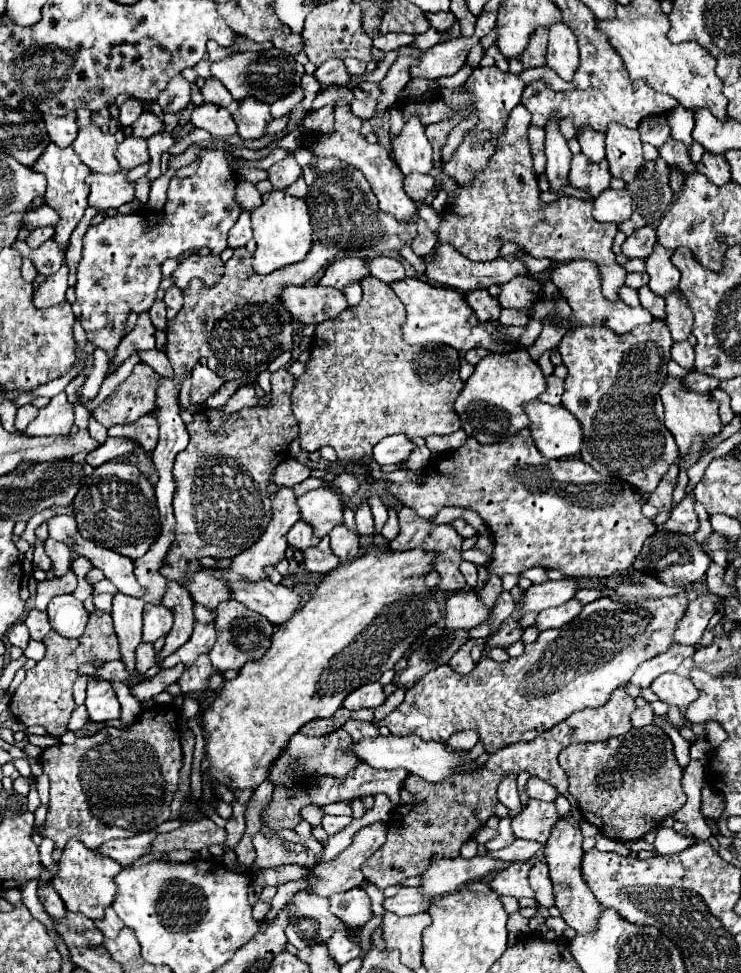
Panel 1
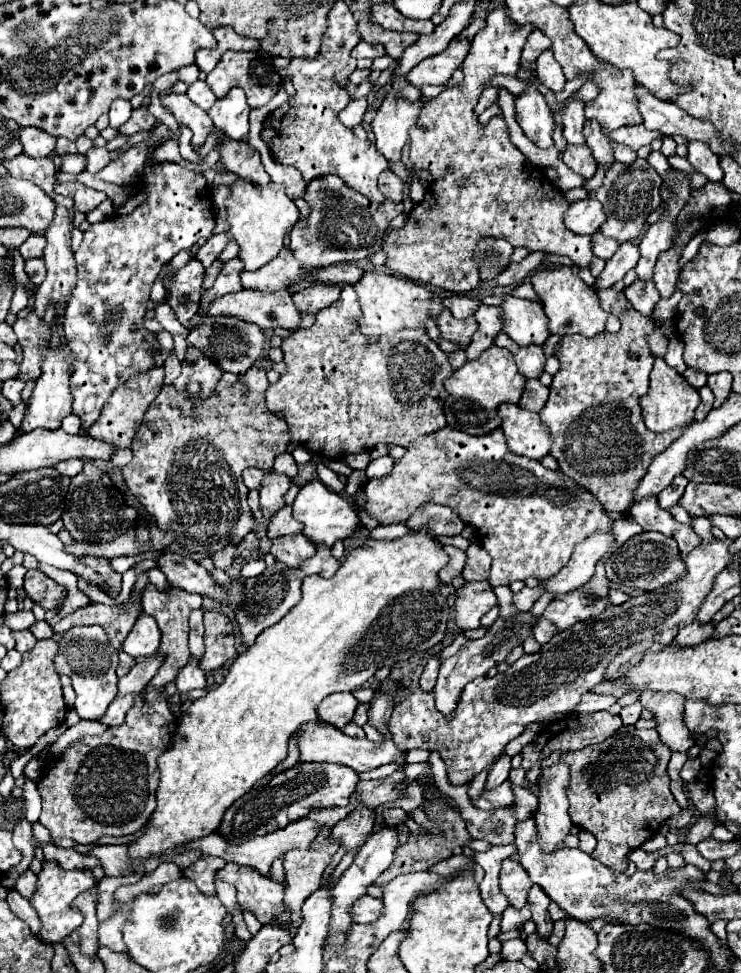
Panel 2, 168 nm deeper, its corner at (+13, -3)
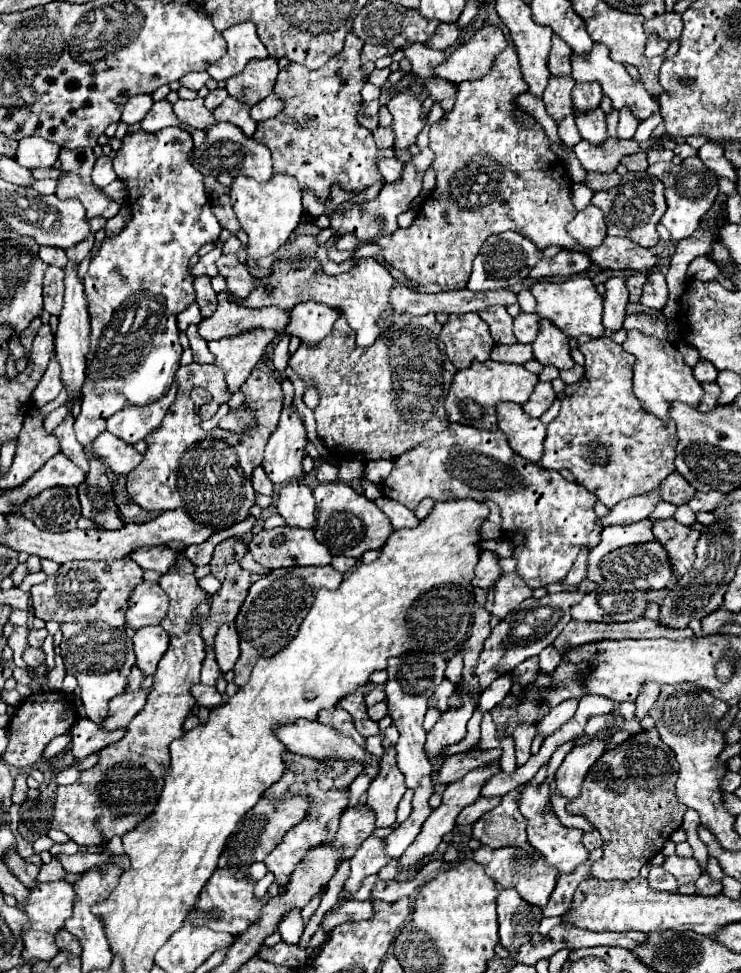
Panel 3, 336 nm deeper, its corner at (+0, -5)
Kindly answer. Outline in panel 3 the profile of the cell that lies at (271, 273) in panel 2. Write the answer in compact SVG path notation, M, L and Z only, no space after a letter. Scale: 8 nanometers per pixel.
M228 254L218 258L216 262L218 274L226 280L228 290L240 298L246 298L254 288L256 288L256 278L248 274L248 268L242 266L234 254Z

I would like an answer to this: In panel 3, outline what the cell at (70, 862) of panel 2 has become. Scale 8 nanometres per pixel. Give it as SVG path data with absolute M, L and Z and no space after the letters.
M56 858L50 860L50 864L40 866L40 874L36 876L36 882L50 882L50 880L60 880L66 876L66 872L60 868L60 862Z

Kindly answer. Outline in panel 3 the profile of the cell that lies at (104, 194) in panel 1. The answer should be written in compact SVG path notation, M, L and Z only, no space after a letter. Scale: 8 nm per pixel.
M92 148L86 150L60 150L60 170L64 172L56 186L56 196L60 200L76 198L84 204L86 216L112 218L120 212L120 204L108 198L100 188L92 184L91 172L96 162Z

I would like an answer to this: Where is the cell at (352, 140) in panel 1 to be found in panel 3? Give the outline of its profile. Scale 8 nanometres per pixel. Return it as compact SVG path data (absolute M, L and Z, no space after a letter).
M350 32L346 36L344 50L340 54L332 56L322 68L308 70L300 64L290 64L288 68L280 70L274 92L284 102L284 108L274 118L260 122L256 128L256 134L254 134L256 142L270 148L272 160L274 160L274 172L286 172L286 174L296 176L300 188L312 190L322 204L326 204L326 200L330 198L332 184L338 184L346 192L360 192L360 190L376 184L378 180L382 180L382 176L376 168L376 162L374 162L376 154L378 154L374 136L370 130L360 126L356 120L358 108L362 104L360 90L364 86L364 78L374 70L372 62L364 62L360 58L362 46L364 46L364 42Z

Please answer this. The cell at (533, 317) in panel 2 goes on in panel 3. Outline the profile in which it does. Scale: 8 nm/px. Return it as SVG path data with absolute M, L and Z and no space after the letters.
M540 320L540 334L534 340L534 358L542 366L556 366L558 370L568 370L574 366L570 356L568 338L548 320Z

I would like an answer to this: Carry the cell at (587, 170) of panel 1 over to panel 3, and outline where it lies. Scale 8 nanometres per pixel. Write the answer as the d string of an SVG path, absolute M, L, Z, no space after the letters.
M608 138L604 144L592 146L590 142L580 140L574 146L574 152L576 152L580 164L584 166L584 170L608 174L608 172L616 170L616 166L620 164L620 160L624 156L638 152L638 142L620 140L620 138Z

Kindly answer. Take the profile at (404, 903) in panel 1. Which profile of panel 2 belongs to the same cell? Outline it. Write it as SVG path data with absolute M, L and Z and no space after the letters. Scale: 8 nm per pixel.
M365 894L353 904L351 916L355 922L367 924L367 922L375 922L379 918L379 912L383 912L383 900Z

